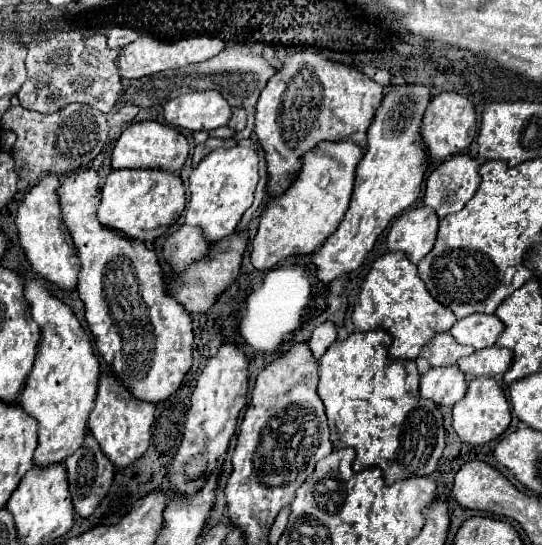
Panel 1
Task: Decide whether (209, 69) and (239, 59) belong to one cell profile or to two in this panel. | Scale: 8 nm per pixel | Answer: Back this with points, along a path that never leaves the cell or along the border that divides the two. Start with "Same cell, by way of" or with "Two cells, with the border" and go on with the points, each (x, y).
Same cell, by way of (225, 65)

